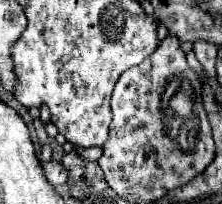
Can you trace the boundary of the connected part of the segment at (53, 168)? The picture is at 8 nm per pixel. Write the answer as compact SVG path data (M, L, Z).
M47 162L43 164L43 174L47 178L47 182L53 186L53 188L59 188L67 182L67 170L63 170L61 162Z

